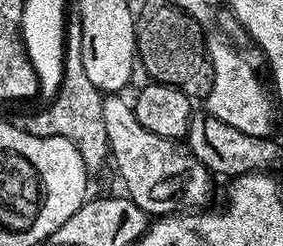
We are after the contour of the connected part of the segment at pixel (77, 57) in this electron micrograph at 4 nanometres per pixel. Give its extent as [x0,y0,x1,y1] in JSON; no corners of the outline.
[24,19,110,171]

